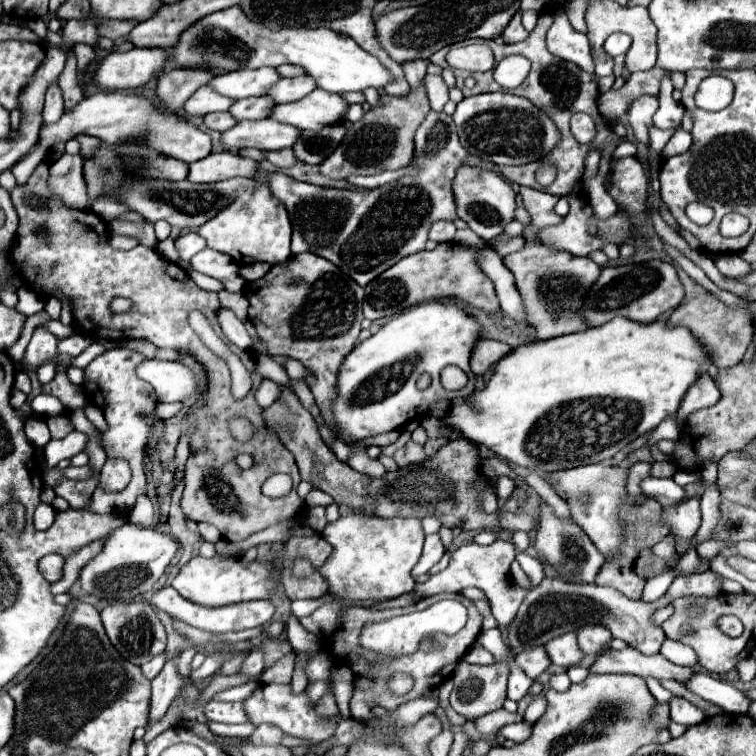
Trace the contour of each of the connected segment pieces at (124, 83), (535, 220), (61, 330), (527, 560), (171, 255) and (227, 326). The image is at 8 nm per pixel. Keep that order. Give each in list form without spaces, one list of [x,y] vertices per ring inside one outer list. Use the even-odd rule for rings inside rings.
[[[134,47],[132,51],[112,51],[96,69],[96,83],[102,89],[136,89],[158,77],[168,63],[168,53],[158,47]]]
[[[520,187],[520,193],[524,207],[530,215],[530,225],[542,228],[562,223],[562,217],[554,213],[554,205],[560,201],[560,195],[552,195],[530,187]]]
[[[50,321],[50,323],[46,323],[46,327],[48,327],[48,329],[50,329],[58,339],[70,337],[70,335],[76,331],[74,325],[64,325],[62,321]]]
[[[516,557],[516,559],[518,559],[518,563],[522,565],[522,569],[526,571],[526,575],[530,577],[532,587],[540,585],[540,581],[546,577],[542,563],[540,563],[538,559],[534,559],[534,557]]]
[[[168,237],[157,245],[158,252],[161,256],[165,257],[170,262],[177,262],[179,254],[176,251],[174,240]]]
[[[220,309],[220,327],[222,327],[222,331],[230,343],[238,345],[240,349],[252,347],[252,337],[248,335],[244,323],[240,319],[236,319],[236,315],[232,315],[232,311]]]

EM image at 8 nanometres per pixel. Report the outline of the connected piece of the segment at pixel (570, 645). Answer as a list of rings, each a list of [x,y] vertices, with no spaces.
[[[568,633],[568,635],[560,635],[552,641],[546,643],[546,651],[552,659],[554,665],[560,665],[564,669],[572,667],[572,665],[578,665],[584,657],[582,649],[578,647],[578,639],[576,639],[576,633]]]

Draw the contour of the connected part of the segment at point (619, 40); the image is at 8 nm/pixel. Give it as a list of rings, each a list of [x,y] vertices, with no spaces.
[[[612,33],[612,35],[606,39],[604,49],[606,49],[606,53],[608,53],[610,57],[616,57],[616,55],[626,53],[626,51],[630,49],[630,45],[632,45],[632,37],[630,37],[630,35],[626,35],[626,33]]]

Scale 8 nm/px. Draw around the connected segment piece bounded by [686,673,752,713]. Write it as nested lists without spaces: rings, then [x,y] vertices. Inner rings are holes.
[[[696,673],[686,683],[686,687],[692,689],[694,693],[698,693],[700,697],[720,705],[728,713],[748,713],[748,707],[752,705],[752,701],[746,697],[746,693],[742,689],[734,687],[732,683],[728,683],[724,679],[714,679],[706,673]]]

